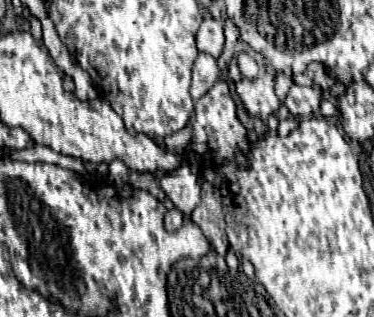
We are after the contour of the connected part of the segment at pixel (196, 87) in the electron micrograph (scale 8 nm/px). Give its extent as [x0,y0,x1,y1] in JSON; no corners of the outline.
[189,54,219,100]

